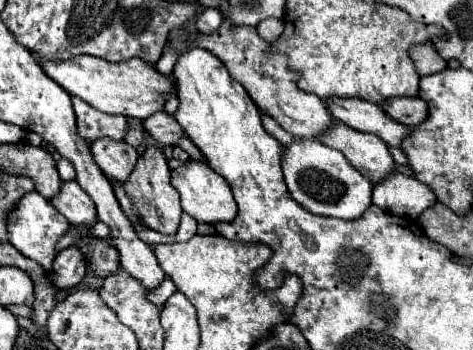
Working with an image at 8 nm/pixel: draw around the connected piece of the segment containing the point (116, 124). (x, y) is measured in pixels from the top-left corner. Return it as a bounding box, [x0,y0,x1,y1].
[73,98,127,142]

